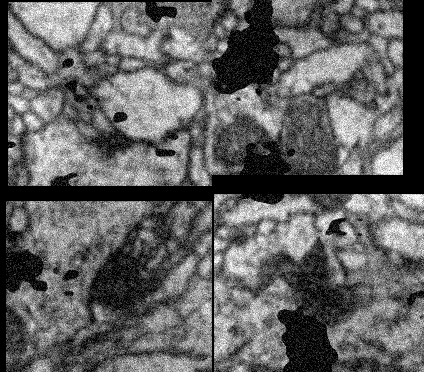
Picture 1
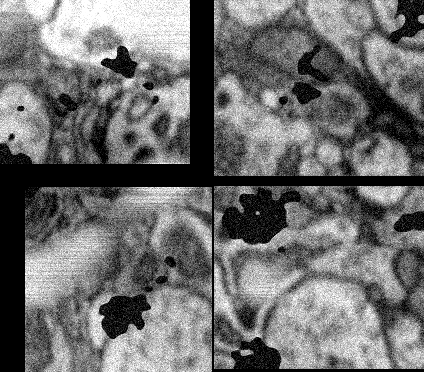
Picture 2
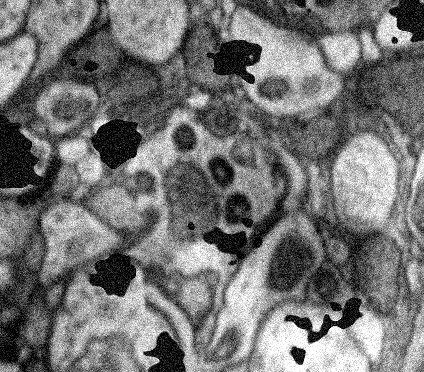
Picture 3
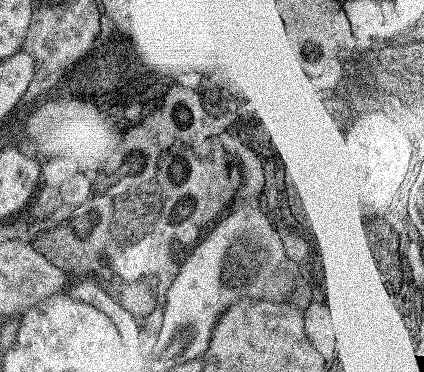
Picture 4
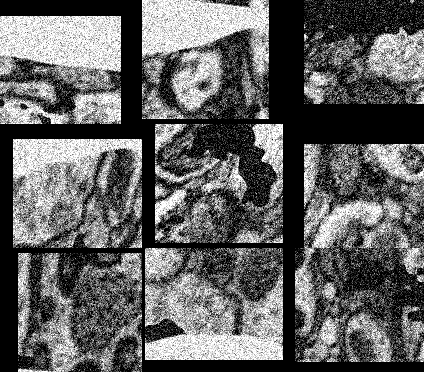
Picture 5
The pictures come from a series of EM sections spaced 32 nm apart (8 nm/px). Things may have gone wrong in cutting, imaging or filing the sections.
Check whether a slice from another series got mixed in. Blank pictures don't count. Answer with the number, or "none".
1

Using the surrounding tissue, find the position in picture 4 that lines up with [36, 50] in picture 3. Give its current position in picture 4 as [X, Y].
[34, 67]

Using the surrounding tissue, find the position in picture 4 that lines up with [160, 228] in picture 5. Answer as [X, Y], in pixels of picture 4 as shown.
[407, 288]

